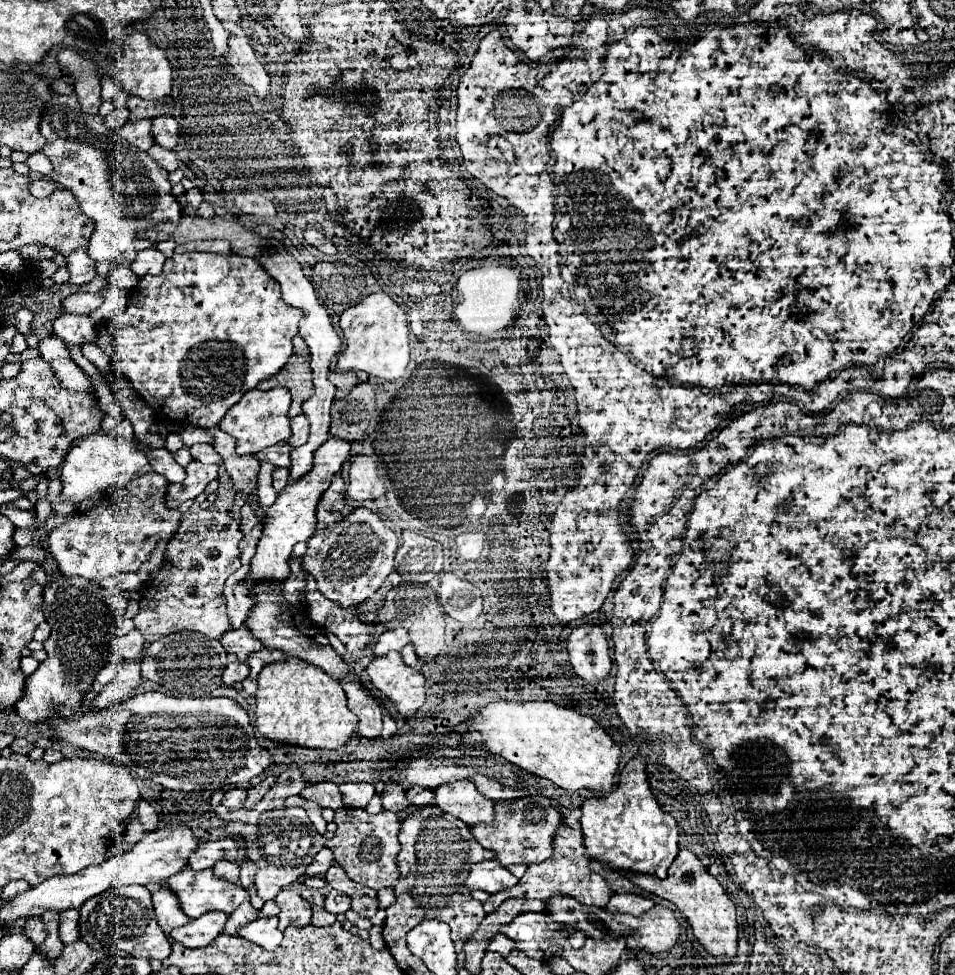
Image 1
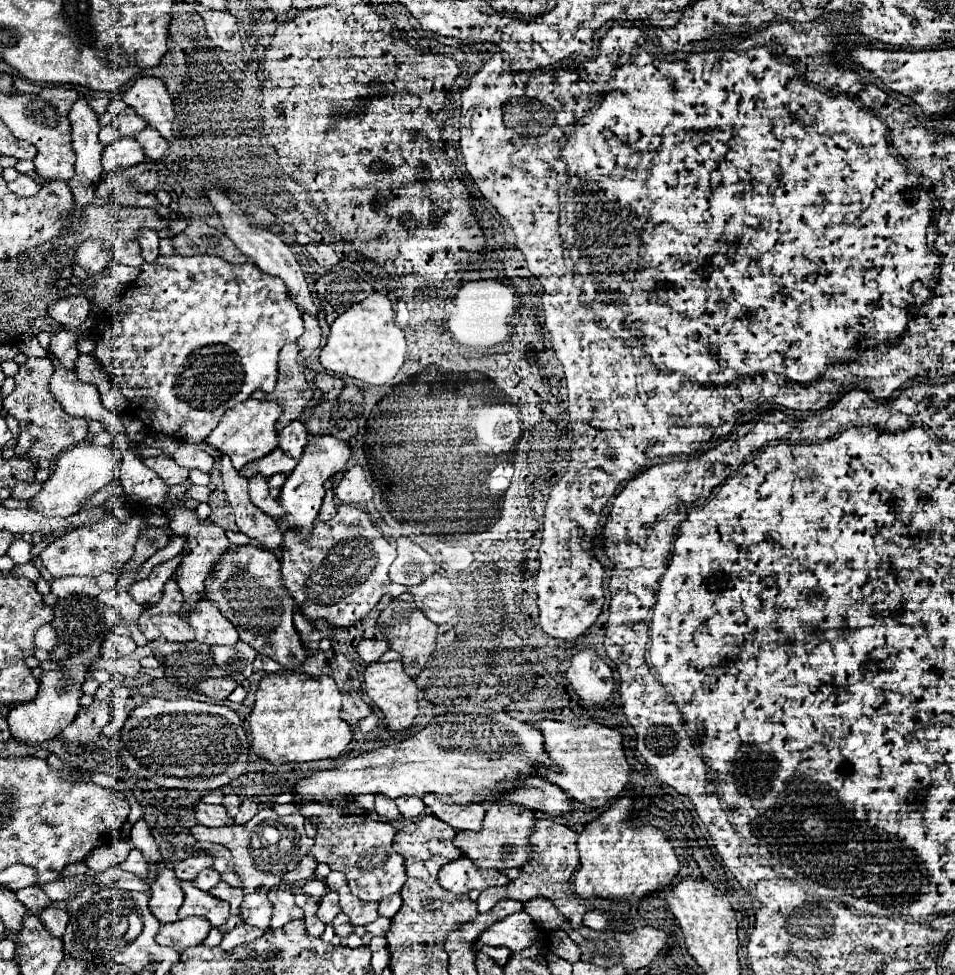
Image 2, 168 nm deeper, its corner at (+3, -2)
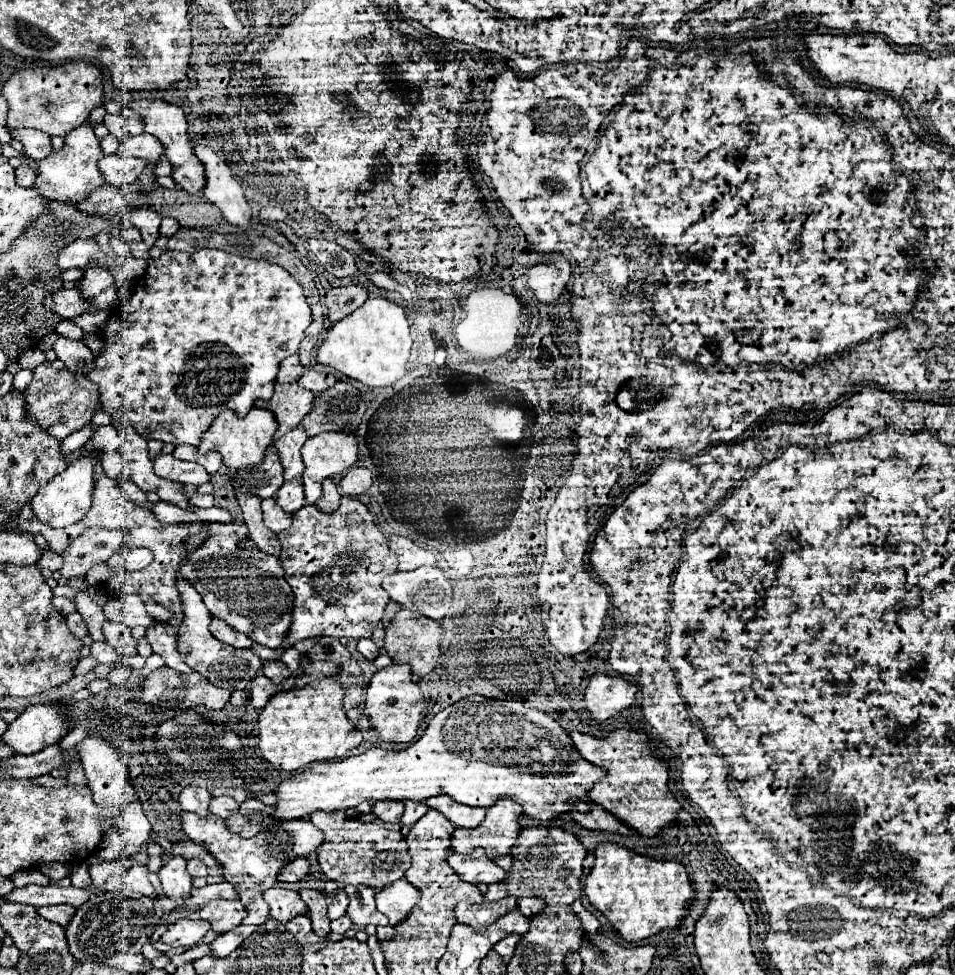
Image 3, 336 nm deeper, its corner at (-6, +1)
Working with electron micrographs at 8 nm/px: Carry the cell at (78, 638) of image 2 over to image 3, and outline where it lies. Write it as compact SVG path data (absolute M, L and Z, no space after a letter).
M60 702L54 704L34 704L28 706L6 730L2 740L16 752L16 754L34 754L46 746L58 744L68 734L68 716L62 714Z

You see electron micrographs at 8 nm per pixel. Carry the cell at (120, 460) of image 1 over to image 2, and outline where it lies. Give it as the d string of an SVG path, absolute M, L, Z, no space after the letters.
M93 443L75 445L61 453L51 477L43 483L43 489L29 501L29 507L41 511L47 517L75 515L99 489L103 489L119 473L119 461L109 447L95 447Z

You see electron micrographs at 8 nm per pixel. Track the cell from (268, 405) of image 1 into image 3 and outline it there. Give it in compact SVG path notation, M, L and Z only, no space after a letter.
M252 408L248 416L236 416L234 412L220 412L220 416L202 436L198 450L200 452L208 452L208 450L220 452L224 464L232 470L252 468L264 460L264 452L272 444L274 432L276 432L276 418L266 408Z

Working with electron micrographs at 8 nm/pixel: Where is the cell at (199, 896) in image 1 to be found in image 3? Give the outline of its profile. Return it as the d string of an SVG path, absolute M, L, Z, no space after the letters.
M210 900L200 910L192 912L190 918L202 918L212 924L216 932L228 932L236 928L246 916L246 910L240 900Z

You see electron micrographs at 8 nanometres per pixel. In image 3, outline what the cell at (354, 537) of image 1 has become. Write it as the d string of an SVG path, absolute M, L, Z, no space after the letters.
M344 496L340 500L340 508L332 514L320 512L316 506L302 506L294 514L292 526L282 530L278 538L282 544L280 560L284 566L284 578L294 590L294 620L282 648L312 636L370 638L374 626L382 620L386 604L390 602L390 596L384 592L380 580L384 576L396 574L398 564L396 554L388 548L388 538L380 532L368 508L352 496Z

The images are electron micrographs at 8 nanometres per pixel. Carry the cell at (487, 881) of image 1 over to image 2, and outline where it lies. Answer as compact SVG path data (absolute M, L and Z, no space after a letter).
M459 857L439 869L437 881L443 889L451 893L469 893L471 889L489 889L497 885L507 885L509 879L495 869L479 869L467 857Z

